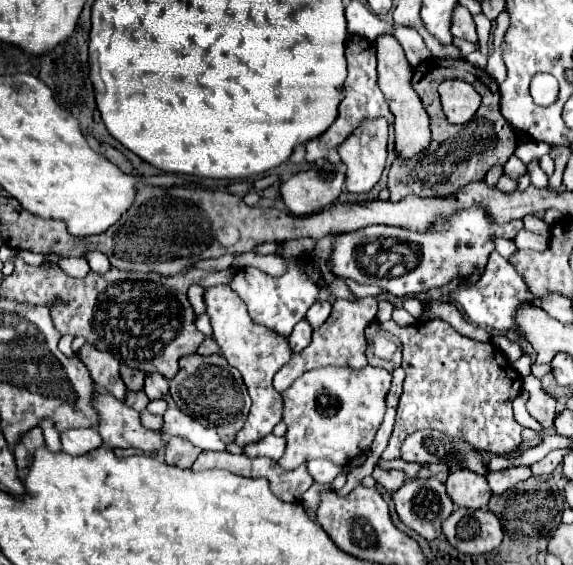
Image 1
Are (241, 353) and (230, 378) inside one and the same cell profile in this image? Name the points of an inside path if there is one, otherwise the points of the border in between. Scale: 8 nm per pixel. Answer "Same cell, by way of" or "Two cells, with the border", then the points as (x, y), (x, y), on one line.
Two cells, with the border (220, 352), (230, 363), (230, 366), (233, 366), (240, 372), (251, 398), (251, 408), (246, 423), (236, 434), (235, 441)

